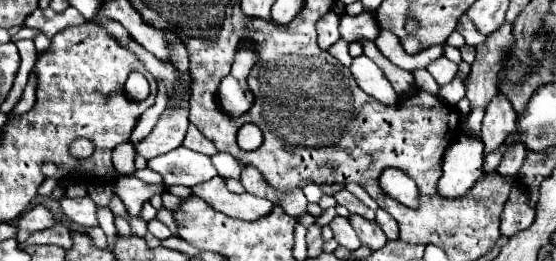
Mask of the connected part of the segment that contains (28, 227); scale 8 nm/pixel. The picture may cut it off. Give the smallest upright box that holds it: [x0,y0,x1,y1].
[17,205,57,243]

